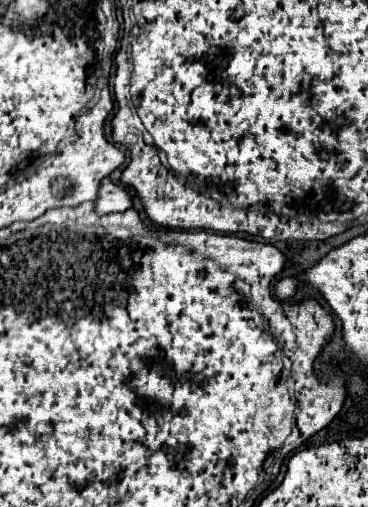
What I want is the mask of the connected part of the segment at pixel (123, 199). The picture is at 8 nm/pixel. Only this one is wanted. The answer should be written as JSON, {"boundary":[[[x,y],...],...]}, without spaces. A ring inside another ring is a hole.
{"boundary":[[[109,178],[101,180],[101,188],[97,194],[97,200],[93,200],[97,214],[109,214],[109,212],[123,212],[131,208],[131,196],[121,184],[111,182]]]}

